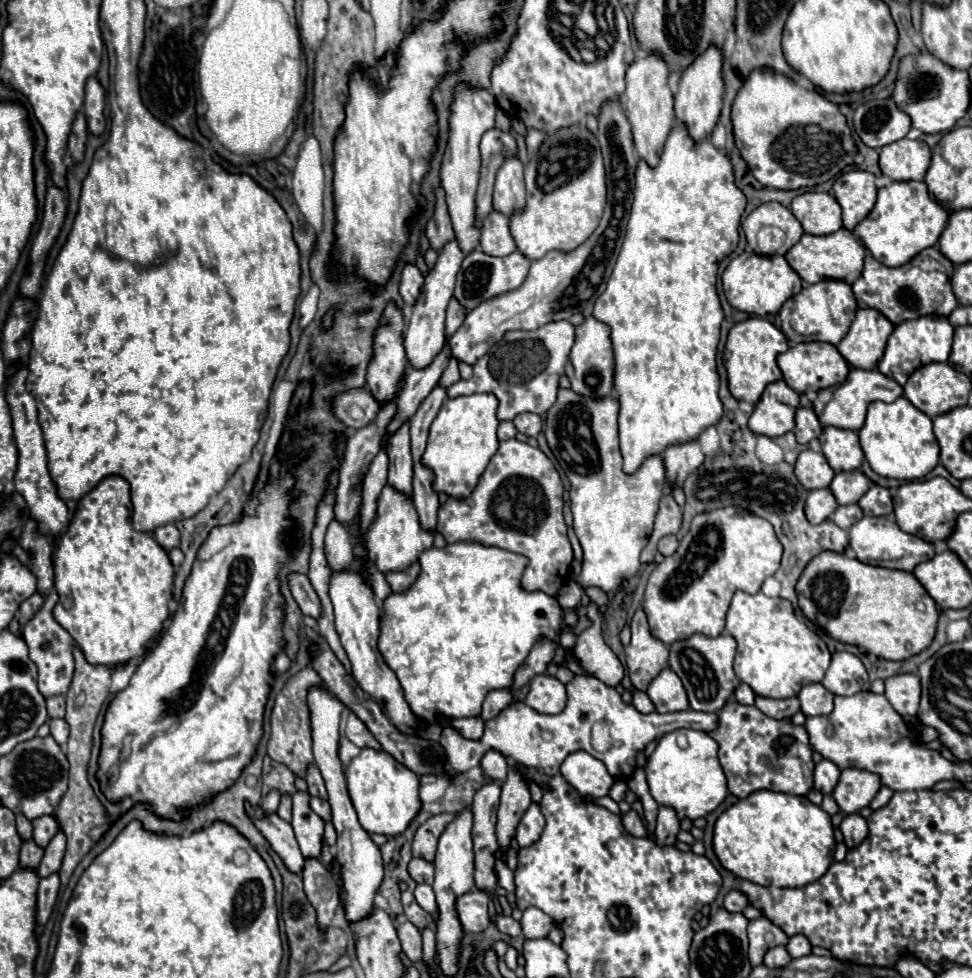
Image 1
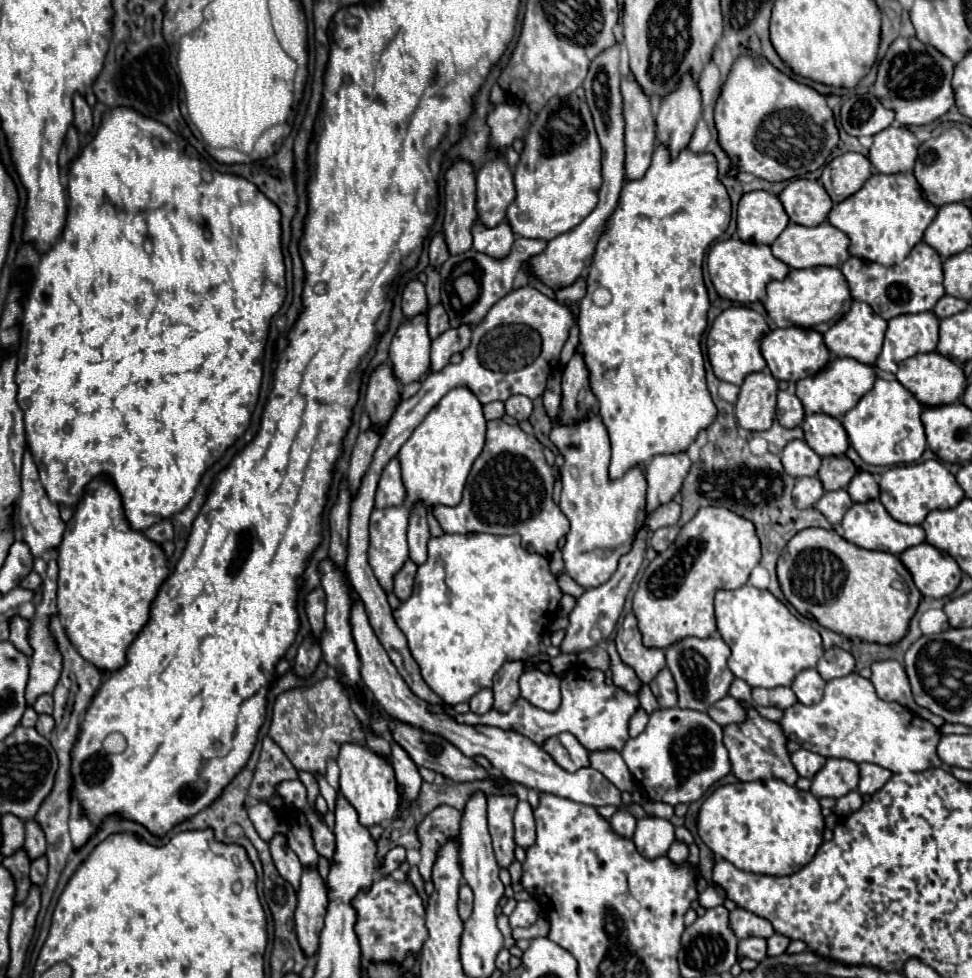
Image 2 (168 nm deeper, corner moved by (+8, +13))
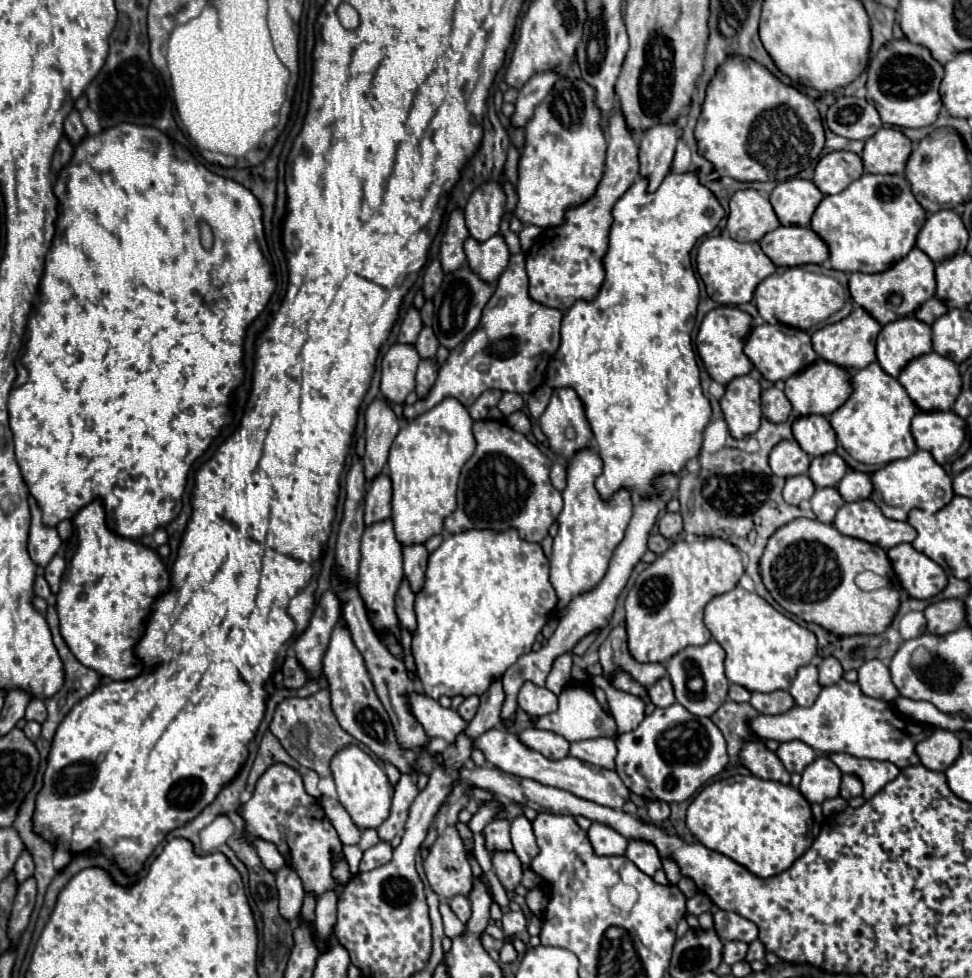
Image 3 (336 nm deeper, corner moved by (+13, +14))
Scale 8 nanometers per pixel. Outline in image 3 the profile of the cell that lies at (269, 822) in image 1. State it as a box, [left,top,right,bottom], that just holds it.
[275,864,305,922]

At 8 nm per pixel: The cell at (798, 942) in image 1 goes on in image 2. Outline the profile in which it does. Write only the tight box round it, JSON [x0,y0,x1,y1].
[766,935,790,957]

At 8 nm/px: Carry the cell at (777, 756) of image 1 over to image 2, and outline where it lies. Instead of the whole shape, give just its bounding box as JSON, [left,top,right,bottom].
[724,703,798,785]

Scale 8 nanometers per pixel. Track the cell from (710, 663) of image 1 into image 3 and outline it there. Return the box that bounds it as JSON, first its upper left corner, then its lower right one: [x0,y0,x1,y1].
[665,640,729,716]

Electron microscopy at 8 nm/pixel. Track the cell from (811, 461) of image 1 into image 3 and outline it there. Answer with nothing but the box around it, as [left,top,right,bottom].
[769,440,811,478]

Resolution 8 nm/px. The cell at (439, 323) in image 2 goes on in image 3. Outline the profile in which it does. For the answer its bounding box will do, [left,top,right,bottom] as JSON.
[415,326,439,358]

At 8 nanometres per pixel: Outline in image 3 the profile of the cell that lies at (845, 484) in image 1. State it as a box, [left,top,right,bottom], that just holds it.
[807,452,847,488]

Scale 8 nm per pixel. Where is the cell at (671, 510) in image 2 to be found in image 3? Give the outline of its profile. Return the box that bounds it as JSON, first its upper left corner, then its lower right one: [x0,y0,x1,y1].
[659,512,683,540]

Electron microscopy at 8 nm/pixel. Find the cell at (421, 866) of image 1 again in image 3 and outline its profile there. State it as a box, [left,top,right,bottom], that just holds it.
[359,842,393,872]

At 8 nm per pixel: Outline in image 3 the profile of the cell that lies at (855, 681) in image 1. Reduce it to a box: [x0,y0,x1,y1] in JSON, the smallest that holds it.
[817,656,843,686]

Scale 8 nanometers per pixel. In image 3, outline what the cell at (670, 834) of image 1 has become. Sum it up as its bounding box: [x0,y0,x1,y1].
[625,840,661,876]

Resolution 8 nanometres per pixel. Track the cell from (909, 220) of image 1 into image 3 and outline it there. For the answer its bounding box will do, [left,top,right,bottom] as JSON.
[811,174,927,272]

